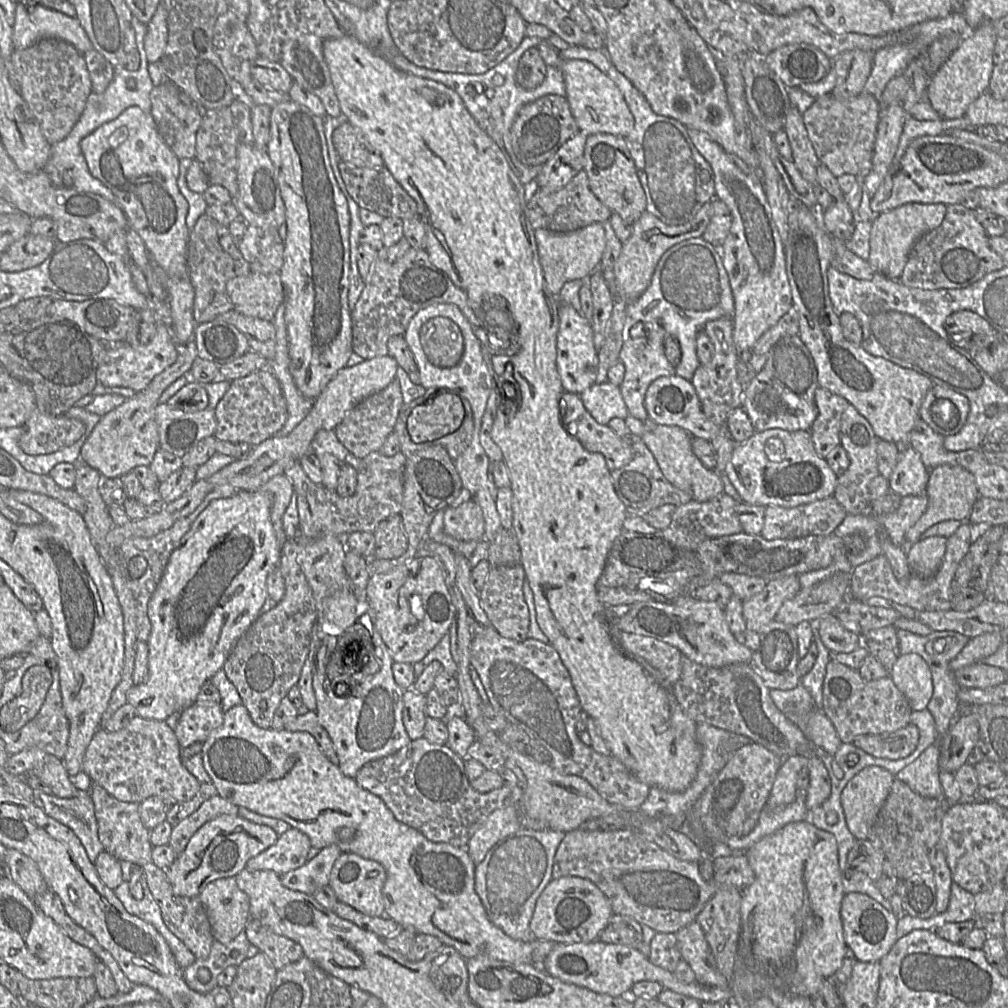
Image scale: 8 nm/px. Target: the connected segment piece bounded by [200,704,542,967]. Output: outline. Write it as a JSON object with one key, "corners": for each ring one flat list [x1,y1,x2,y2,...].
{"corners":[[240,704,224,712,222,725,213,730,202,744,200,754,203,766,218,795,260,815,285,821,309,837,311,848,322,849,338,843,337,831,342,827,354,829,354,837,349,842,338,844,343,853,355,853,383,866,386,871,386,881,382,889,384,914,401,928,413,929,417,934,435,936,443,945,454,948,466,960,477,955,487,955,509,963,541,967,542,963,532,959,529,942,509,937,489,920,475,891,476,865,466,848,432,842,418,830,398,821,380,797,361,788,355,778,344,775,339,766,332,763,321,751,310,733,261,728,253,722,247,708]]}

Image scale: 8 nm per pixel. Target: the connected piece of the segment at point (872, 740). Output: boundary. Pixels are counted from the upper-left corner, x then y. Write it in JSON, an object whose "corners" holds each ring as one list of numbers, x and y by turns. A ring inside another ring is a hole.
{"corners":[[909,723,894,732,858,736,852,744,874,757,896,760,910,755,918,742,919,730]]}

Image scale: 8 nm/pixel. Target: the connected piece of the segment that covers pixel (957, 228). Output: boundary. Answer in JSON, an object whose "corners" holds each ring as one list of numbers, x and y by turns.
{"corners":[[966,202,947,205,942,223,921,236,911,247,900,283,924,290,960,289,972,285,1006,263,989,245,989,236]]}

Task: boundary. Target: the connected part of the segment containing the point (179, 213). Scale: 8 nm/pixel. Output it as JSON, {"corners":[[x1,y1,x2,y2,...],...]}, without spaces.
{"corners":[[130,106,117,118,107,122,80,142,82,153,90,173,108,187,115,196,115,203,125,213,129,227,143,239,152,260,167,274,166,290,170,308,170,330,175,344,185,345,193,338,196,322,193,316,194,288,187,268,187,244,190,229,186,225,189,204,179,190,180,159,172,152,161,137,151,114,138,106]]}

